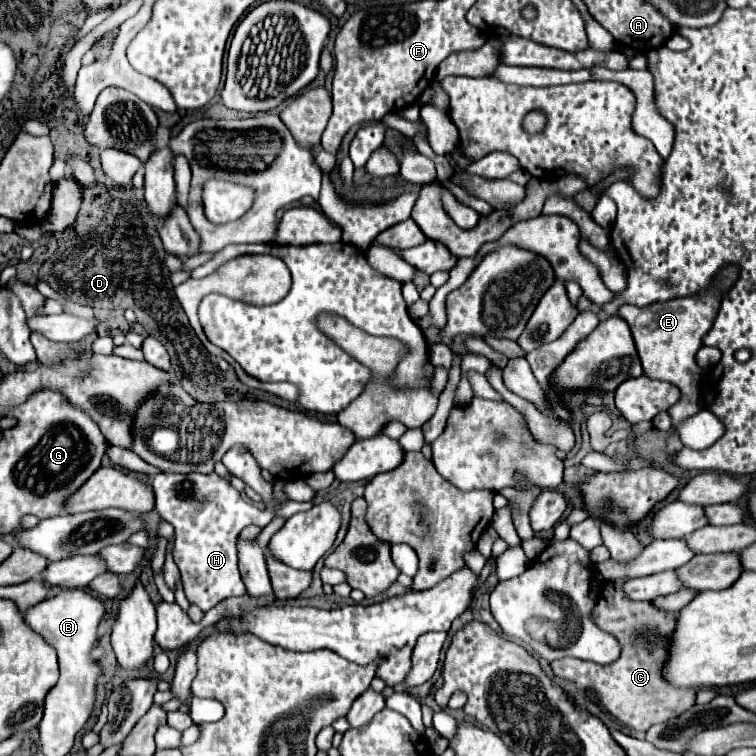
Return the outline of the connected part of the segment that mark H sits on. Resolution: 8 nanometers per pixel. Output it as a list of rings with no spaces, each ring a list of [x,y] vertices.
[[[159,472],[151,486],[155,494],[155,510],[175,528],[173,558],[181,572],[187,600],[195,602],[205,612],[227,596],[245,594],[245,586],[237,568],[235,540],[239,532],[251,524],[265,528],[273,520],[275,508],[255,508],[241,498],[241,494],[231,486],[227,478],[215,472]]]

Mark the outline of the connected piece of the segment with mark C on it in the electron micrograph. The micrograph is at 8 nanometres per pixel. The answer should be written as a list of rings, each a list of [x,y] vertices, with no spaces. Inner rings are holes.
[[[625,580],[603,584],[595,606],[595,622],[599,628],[615,634],[621,644],[621,656],[609,666],[579,658],[561,658],[551,662],[553,672],[559,678],[575,682],[579,688],[595,690],[601,704],[625,726],[633,730],[649,730],[653,724],[665,722],[683,714],[695,704],[695,690],[673,688],[661,678],[661,668],[669,654],[669,636],[675,628],[675,614],[663,612],[649,602],[635,602],[625,598],[621,586]]]

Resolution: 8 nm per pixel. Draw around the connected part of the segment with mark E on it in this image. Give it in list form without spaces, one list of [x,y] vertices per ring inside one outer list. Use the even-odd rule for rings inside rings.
[[[723,266],[723,270],[715,274],[715,282],[711,282],[711,290],[703,294],[673,298],[671,302],[657,302],[645,308],[635,308],[635,306],[619,308],[619,316],[627,320],[631,328],[645,374],[655,380],[671,382],[683,392],[683,400],[679,400],[677,406],[669,410],[673,418],[673,428],[679,422],[683,422],[683,418],[689,418],[691,414],[701,410],[701,402],[699,402],[701,368],[695,362],[695,354],[701,348],[703,336],[711,330],[711,324],[721,306],[721,298],[729,292],[729,288],[737,278],[739,278],[739,266]]]

